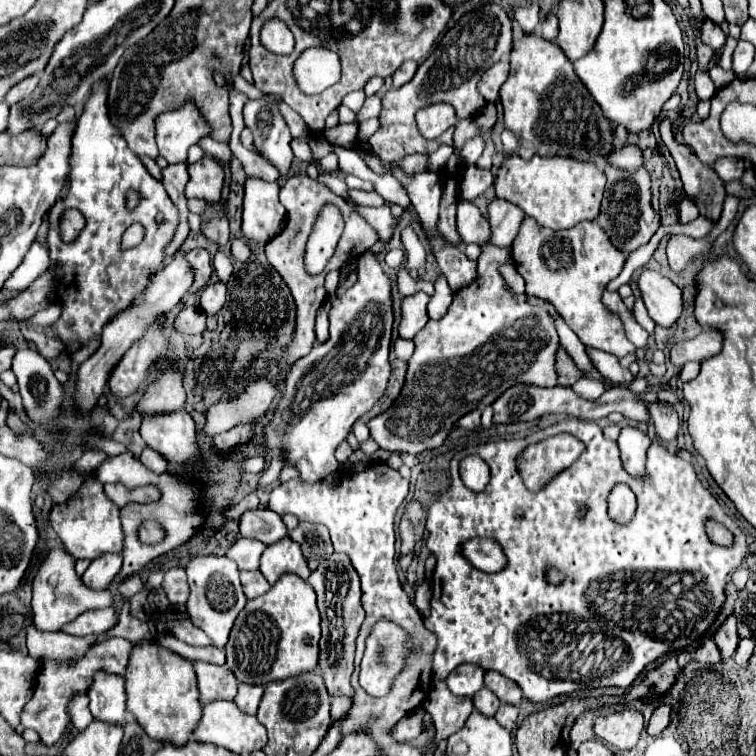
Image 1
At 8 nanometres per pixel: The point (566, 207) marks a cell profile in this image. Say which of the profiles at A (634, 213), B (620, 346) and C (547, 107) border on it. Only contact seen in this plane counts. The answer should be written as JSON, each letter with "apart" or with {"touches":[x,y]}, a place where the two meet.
{"A":{"touches":[603,193]},"B":{"touches":[556,229]},"C":{"touches":[552,155]}}

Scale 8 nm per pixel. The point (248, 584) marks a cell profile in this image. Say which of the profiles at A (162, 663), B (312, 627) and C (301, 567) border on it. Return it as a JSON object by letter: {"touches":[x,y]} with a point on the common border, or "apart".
{"A":"apart","B":{"touches":[261,594]},"C":{"touches":[264,577]}}

